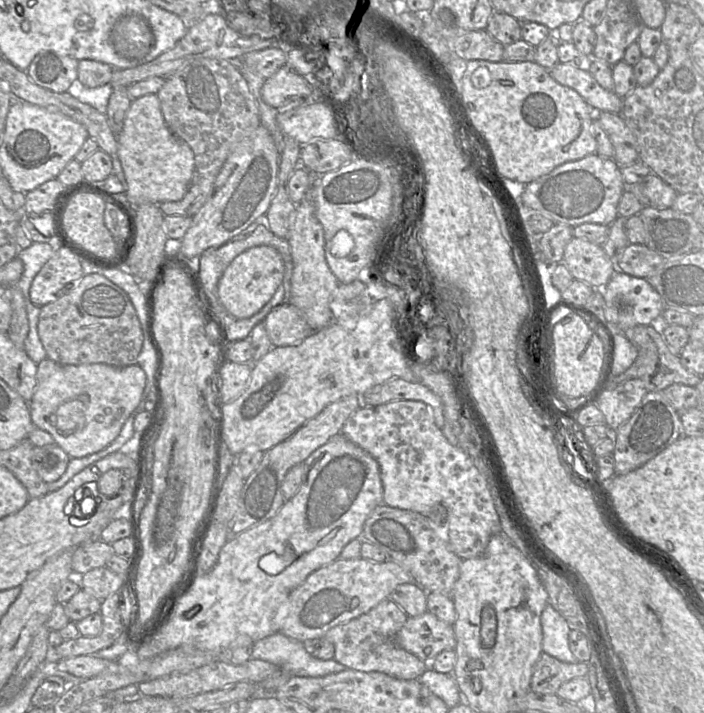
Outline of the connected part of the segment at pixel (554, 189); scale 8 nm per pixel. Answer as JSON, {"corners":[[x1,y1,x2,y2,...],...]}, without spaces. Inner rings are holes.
{"corners":[[596,153,557,166,550,173,526,184,520,194,522,204,550,219,571,227,583,223,609,226,617,217,617,206,625,190,620,166,612,158]]}

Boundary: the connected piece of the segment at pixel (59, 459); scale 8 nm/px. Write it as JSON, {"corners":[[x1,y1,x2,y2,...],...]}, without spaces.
{"corners":[[57,444,34,446,31,463,40,478,46,483,58,480,65,472,70,457]]}

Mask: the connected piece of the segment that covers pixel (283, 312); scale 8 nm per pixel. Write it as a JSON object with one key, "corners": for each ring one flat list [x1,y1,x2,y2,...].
{"corners":[[290,302,273,308,263,322,273,347,298,345,313,332]]}

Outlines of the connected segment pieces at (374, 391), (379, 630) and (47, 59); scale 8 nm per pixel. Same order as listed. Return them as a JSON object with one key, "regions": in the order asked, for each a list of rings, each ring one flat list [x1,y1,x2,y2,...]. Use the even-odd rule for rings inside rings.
{"regions":[[[390,379,366,391,362,396,362,405,377,406,394,400,417,400,428,405,434,422,442,429,444,426,443,405,437,395,428,387,404,379]],[[387,598,367,613,332,627,323,638,333,643,334,660,346,668,361,672,381,672,401,680,418,679,430,668,430,663,420,660,396,642,396,635,407,618,400,606]],[[45,51,32,60,26,72,38,86,63,93,78,78,78,63,69,56]]]}

